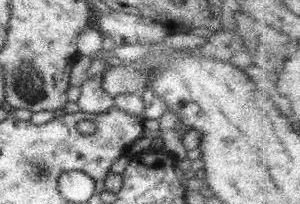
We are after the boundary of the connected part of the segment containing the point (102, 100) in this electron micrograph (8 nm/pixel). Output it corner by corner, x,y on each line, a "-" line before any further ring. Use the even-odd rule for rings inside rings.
97,74
86,79
80,89
77,100
80,111
90,114
102,114
115,106
114,99
102,88
103,75

